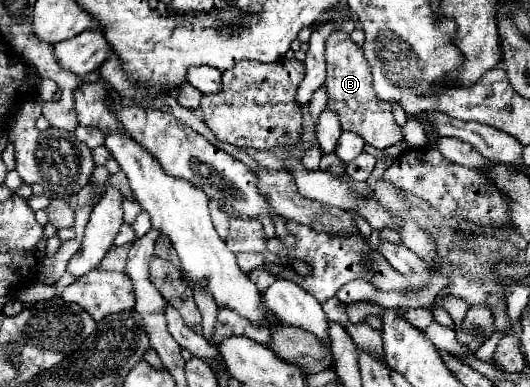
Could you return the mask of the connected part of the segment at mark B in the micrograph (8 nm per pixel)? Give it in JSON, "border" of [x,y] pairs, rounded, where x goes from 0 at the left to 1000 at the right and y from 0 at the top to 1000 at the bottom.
{"border":[[[628,83],[617,103],[617,207],[613,227],[621,243],[617,274],[632,284],[643,305],[643,331],[677,346],[692,372],[708,382],[734,382],[760,367],[760,341],[745,320],[738,295],[738,269],[711,253],[700,217],[700,181],[685,145],[685,129],[662,109],[658,88]]]}

